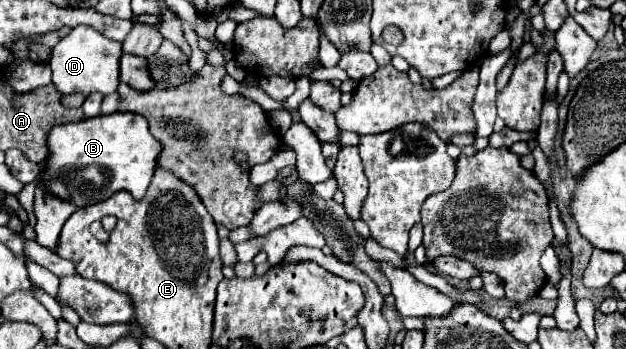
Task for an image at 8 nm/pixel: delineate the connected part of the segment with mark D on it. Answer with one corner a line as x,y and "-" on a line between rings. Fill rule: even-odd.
77,25
69,31
55,47
49,59
49,67
53,69
53,83
63,95
71,93
101,93
109,95
117,91
119,85
119,59
121,59
121,45
103,37
89,25

